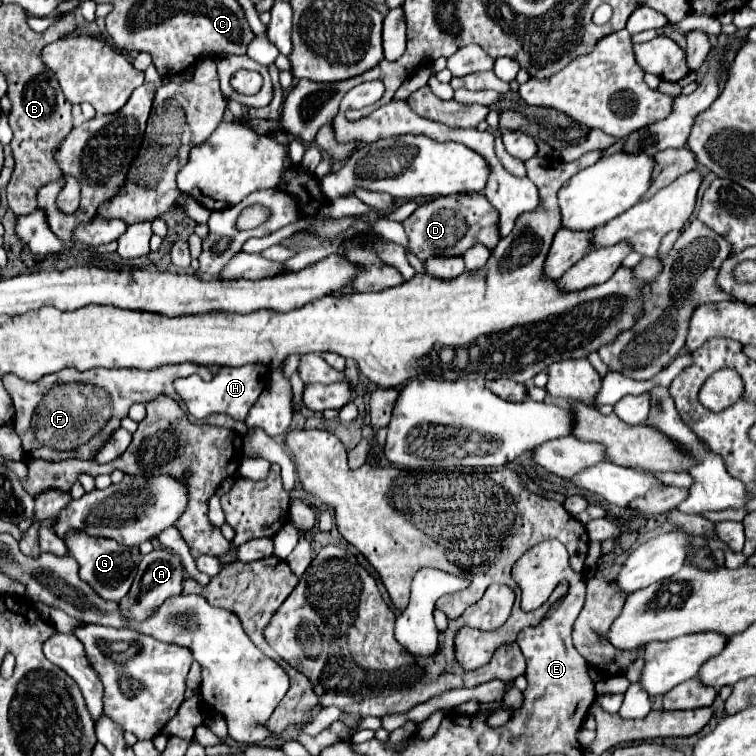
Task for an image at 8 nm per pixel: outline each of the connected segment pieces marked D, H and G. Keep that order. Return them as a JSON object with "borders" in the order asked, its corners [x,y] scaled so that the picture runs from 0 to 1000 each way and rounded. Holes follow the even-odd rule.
{"borders":[[[[622,254],[608,259],[595,257],[595,259],[574,262],[558,270],[556,275],[550,275],[550,280],[542,288],[537,288],[532,299],[542,317],[540,323],[542,333],[550,336],[556,344],[563,344],[569,339],[606,339],[606,336],[614,336],[630,320],[643,323],[651,331],[661,317],[659,280],[653,280],[653,275],[648,272],[646,262],[638,254]],[[606,286],[611,286],[611,291],[616,294],[616,307],[608,317],[606,317]]],[[[325,481],[317,487],[294,487],[278,505],[270,505],[265,497],[249,497],[230,505],[233,519],[241,524],[241,529],[249,537],[249,545],[267,556],[278,548],[299,548],[310,556],[323,556],[328,542],[336,537],[336,529],[347,521],[347,513],[352,513],[354,503],[354,487],[341,481]]],[[[93,704],[93,709],[85,709],[82,714],[85,714],[90,730],[106,746],[106,765],[111,770],[116,770],[124,778],[124,783],[130,783],[130,788],[135,788],[135,794],[153,794],[156,796],[169,786],[175,767],[180,762],[183,746],[188,741],[188,733],[183,725],[161,722],[153,714],[114,709],[111,704]]]]}

